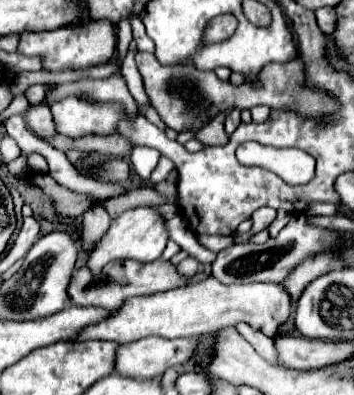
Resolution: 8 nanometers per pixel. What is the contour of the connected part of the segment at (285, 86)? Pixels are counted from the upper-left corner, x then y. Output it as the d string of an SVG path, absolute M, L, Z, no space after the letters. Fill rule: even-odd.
M138 51L136 53L138 69L144 77L146 95L150 105L158 111L160 119L166 127L174 129L176 133L182 131L196 131L204 127L214 115L236 107L236 109L252 109L254 105L268 105L270 109L298 109L300 115L316 119L322 115L332 115L338 109L338 103L322 91L304 87L304 65L300 61L290 63L270 63L266 65L256 85L232 85L230 81L220 81L214 71L198 71L192 63L178 63L178 65L162 65L158 63L154 53Z

